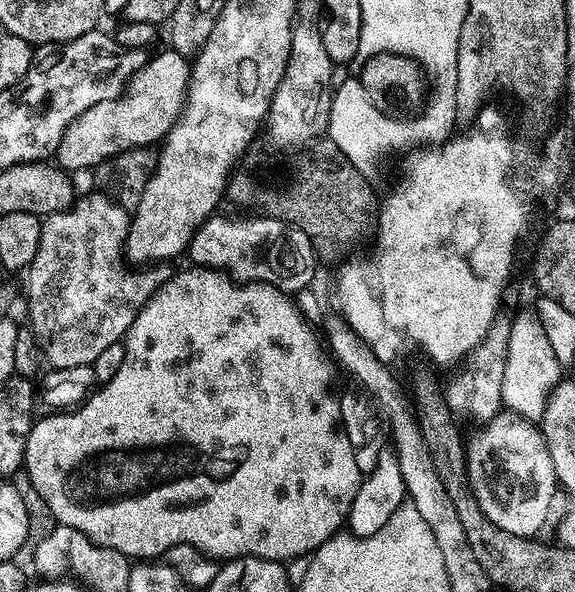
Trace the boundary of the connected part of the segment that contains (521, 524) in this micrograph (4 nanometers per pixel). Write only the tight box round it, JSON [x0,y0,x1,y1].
[465,412,556,538]

